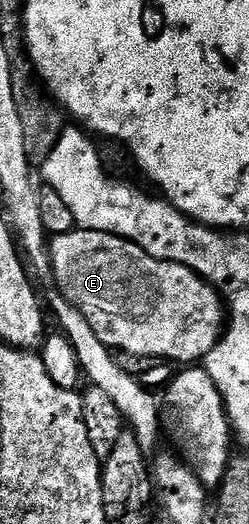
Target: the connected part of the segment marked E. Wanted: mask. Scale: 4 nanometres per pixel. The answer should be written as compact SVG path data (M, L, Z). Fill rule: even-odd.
M82 229L70 231L67 235L54 236L50 240L50 251L52 261L51 275L56 283L54 286L85 316L89 321L89 325L93 325L93 333L97 333L97 337L101 337L104 345L114 349L116 352L128 351L138 355L152 355L153 357L161 357L164 361L174 361L176 364L178 364L177 362L181 363L179 365L191 365L196 362L194 359L199 359L199 361L206 360L207 354L213 349L213 345L219 343L219 336L225 330L224 300L207 280L202 279L196 271L189 269L184 263L161 261L157 257L149 257L149 253L145 253L145 249L133 245L128 239L122 239L116 235L101 233L100 231L85 231Z

